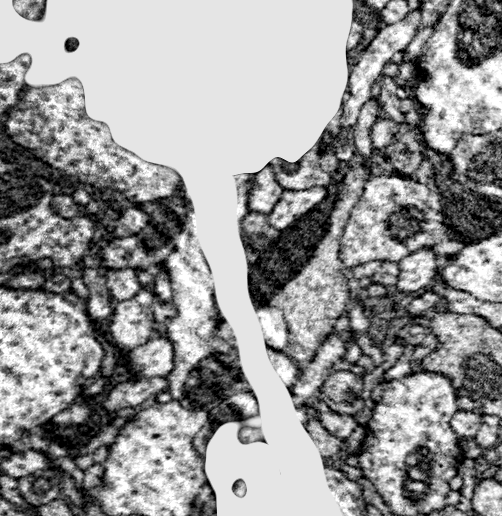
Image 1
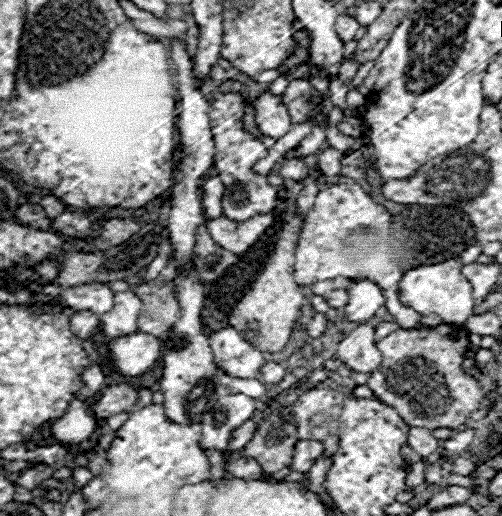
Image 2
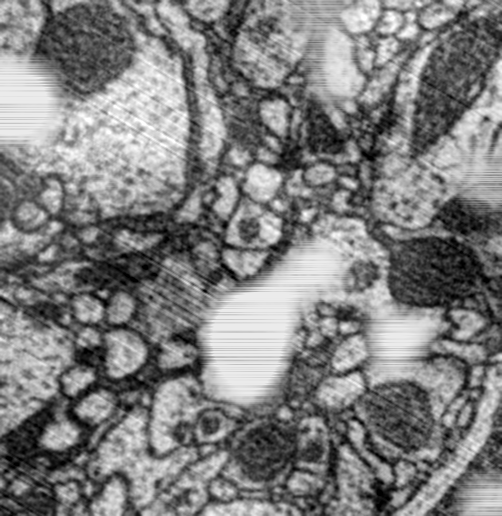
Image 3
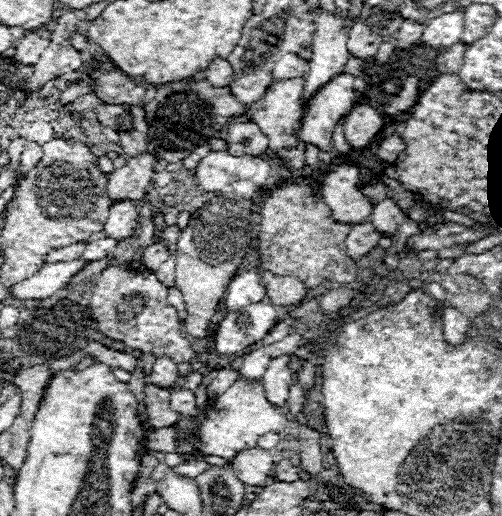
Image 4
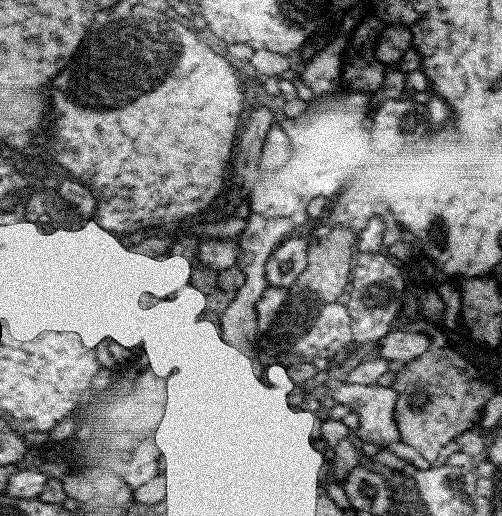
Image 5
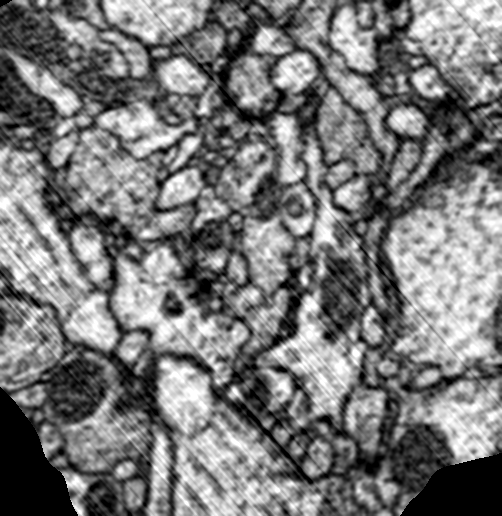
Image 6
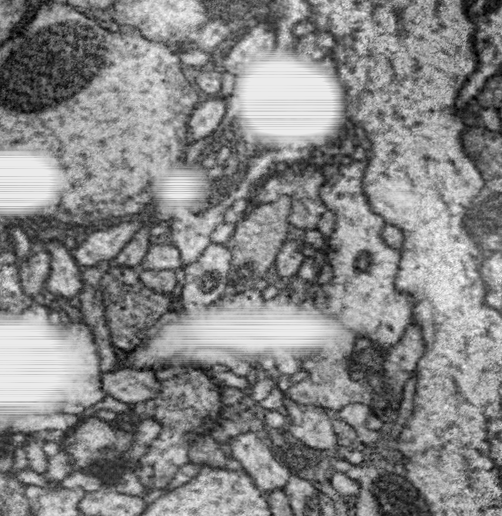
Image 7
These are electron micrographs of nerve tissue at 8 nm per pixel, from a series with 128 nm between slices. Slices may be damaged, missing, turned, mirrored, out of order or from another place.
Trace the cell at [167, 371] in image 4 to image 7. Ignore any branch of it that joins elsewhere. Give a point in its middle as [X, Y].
[289, 259]

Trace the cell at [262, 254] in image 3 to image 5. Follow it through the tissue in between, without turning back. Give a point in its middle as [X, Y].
[274, 298]

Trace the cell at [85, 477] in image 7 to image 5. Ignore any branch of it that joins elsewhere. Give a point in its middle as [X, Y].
[142, 467]

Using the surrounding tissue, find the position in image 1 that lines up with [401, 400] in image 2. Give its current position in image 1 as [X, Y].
[448, 384]

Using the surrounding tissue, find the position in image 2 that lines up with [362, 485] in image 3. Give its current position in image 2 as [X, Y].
[377, 456]

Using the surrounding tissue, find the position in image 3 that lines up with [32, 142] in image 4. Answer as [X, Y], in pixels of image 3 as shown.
[416, 465]

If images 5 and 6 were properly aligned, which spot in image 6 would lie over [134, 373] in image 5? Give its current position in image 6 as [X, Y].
[375, 46]

